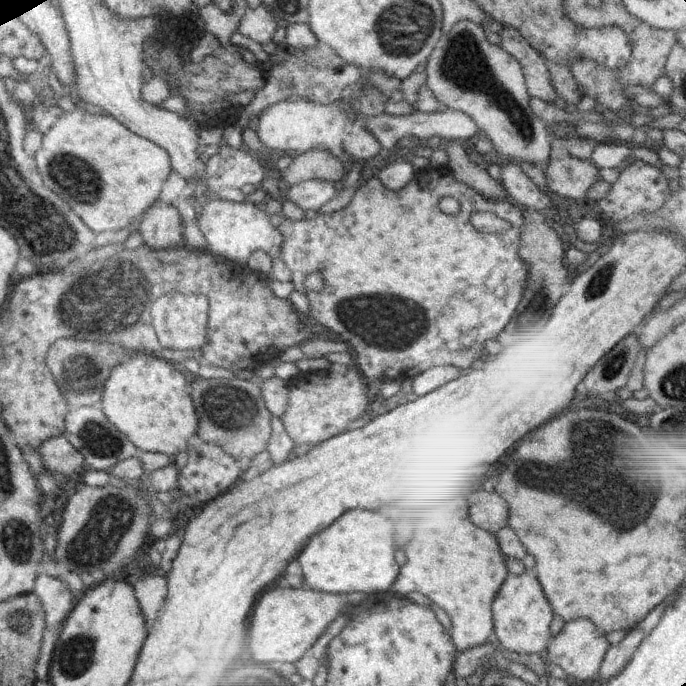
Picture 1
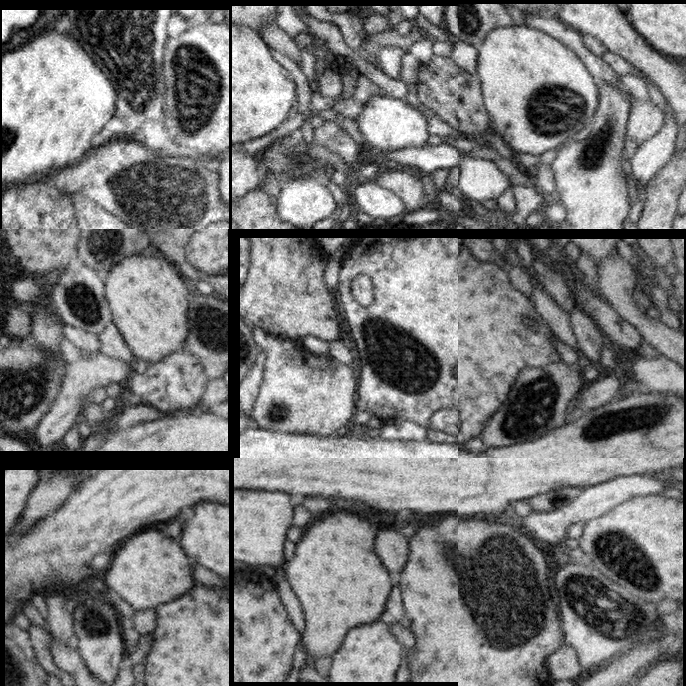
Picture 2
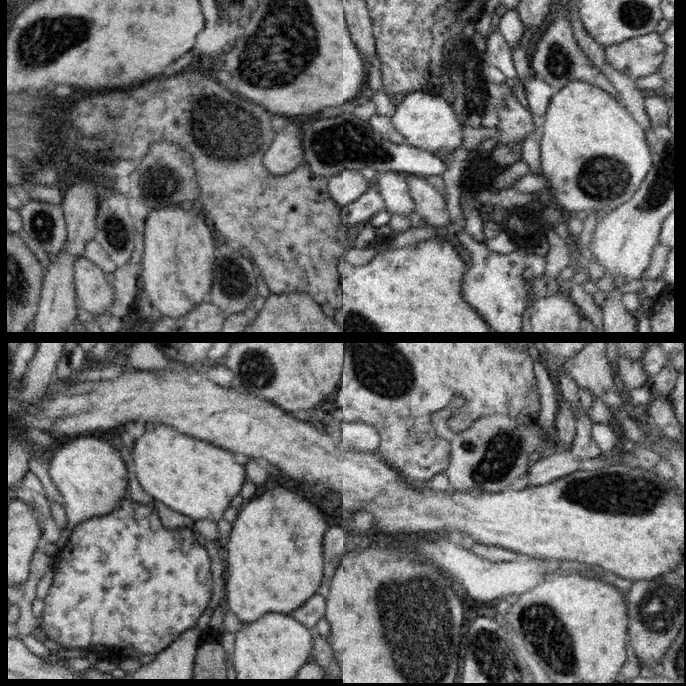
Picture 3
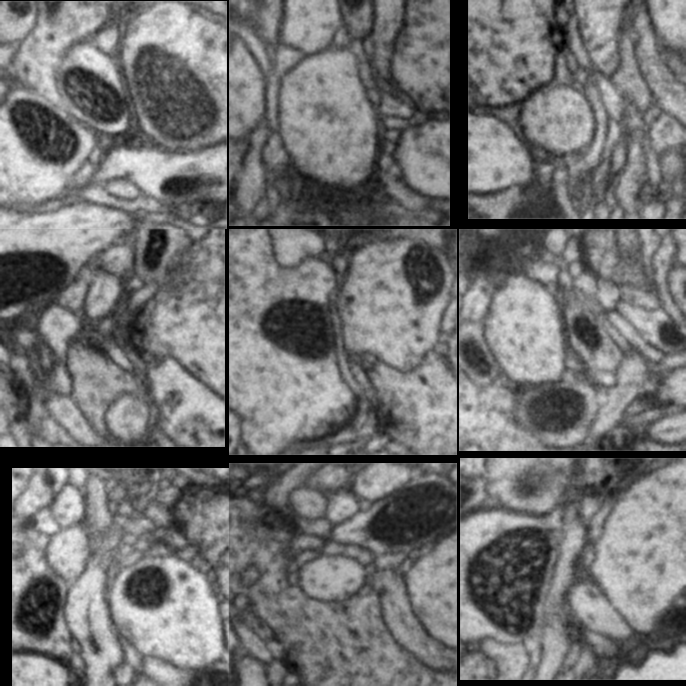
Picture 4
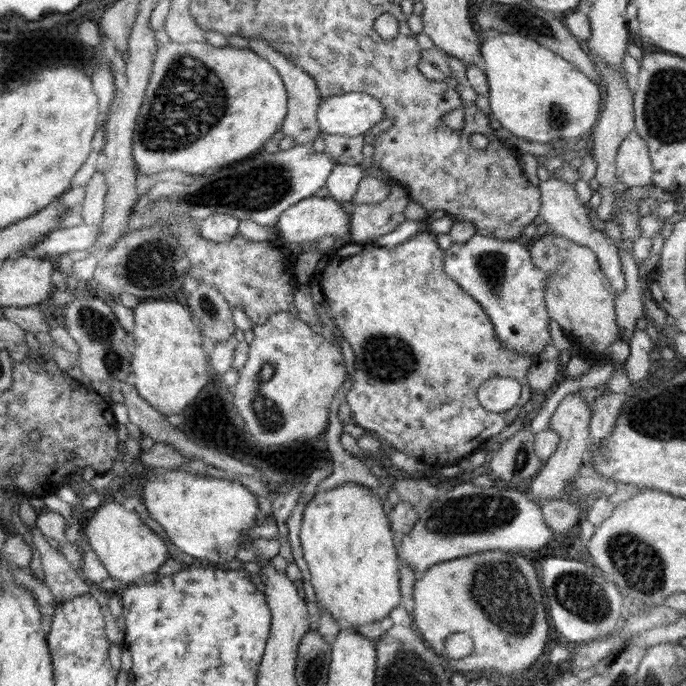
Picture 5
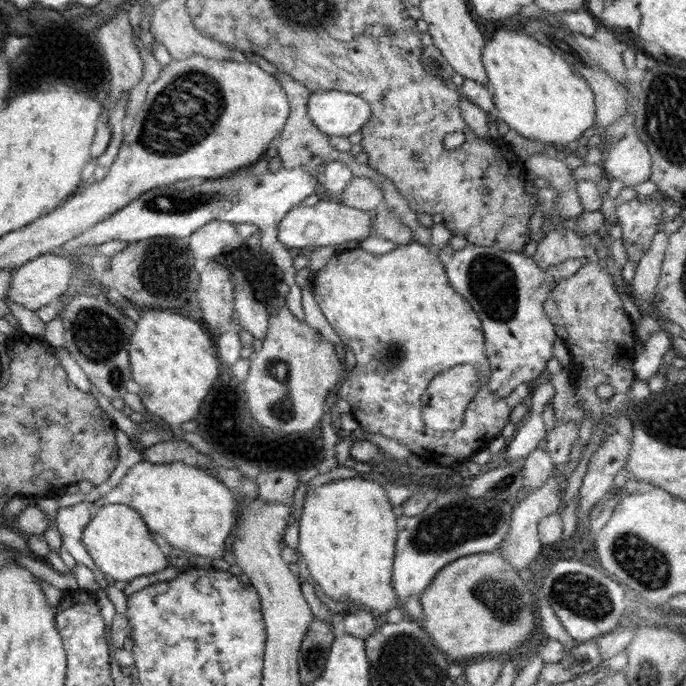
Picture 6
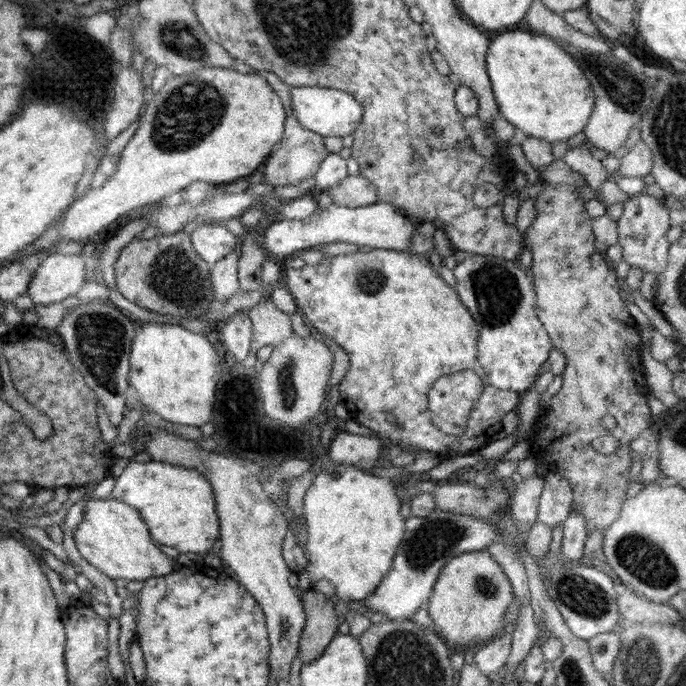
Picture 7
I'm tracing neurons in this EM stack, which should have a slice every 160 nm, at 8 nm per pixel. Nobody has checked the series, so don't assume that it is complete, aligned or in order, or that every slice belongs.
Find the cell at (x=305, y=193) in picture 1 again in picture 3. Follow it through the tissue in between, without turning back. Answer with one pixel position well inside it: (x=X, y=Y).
(x=394, y=191)

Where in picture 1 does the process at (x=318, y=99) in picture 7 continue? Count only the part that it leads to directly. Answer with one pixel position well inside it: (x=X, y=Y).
(x=339, y=126)

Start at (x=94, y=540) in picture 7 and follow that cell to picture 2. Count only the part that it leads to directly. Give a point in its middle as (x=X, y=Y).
(x=152, y=570)

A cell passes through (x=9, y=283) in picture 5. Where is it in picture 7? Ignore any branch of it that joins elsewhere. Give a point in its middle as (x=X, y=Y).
(x=61, y=277)

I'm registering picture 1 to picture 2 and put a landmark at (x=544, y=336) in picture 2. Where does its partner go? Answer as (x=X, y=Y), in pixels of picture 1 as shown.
(x=510, y=226)

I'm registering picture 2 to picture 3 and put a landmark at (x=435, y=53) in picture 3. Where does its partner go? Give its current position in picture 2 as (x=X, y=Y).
(x=359, y=51)

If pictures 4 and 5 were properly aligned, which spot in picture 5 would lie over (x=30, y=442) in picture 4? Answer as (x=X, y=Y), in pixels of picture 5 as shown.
(x=655, y=243)

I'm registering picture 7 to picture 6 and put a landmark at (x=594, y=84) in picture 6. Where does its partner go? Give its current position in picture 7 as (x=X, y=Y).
(x=594, y=84)

